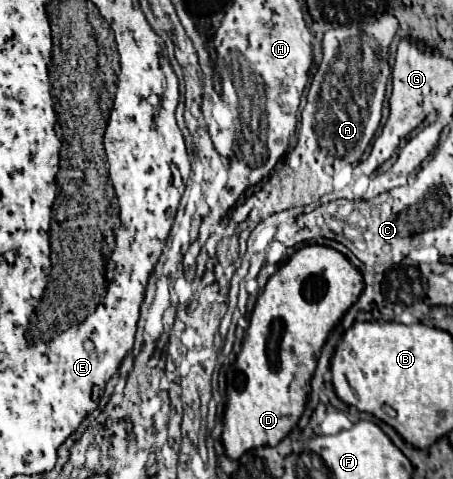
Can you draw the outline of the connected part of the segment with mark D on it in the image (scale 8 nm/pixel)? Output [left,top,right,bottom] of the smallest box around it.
[223,245,363,459]

